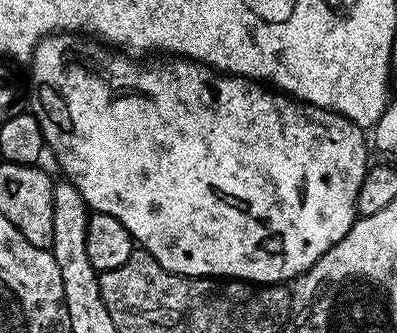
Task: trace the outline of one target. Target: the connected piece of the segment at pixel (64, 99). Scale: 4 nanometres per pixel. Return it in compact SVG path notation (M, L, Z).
M52 34L46 36L44 40L40 40L35 45L35 52L31 55L29 61L29 67L31 67L31 76L29 72L29 111L32 116L37 118L37 122L41 126L44 145L50 151L51 148L55 151L55 160L59 163L60 170L67 175L64 176L66 183L72 184L79 191L88 209L96 212L104 212L105 214L113 214L113 218L117 218L117 222L121 222L121 226L125 226L125 230L129 230L129 234L136 245L142 251L146 252L148 256L152 256L165 270L169 270L173 274L177 274L178 276L246 280L256 286L287 284L288 282L298 280L303 273L314 266L317 258L321 258L321 254L325 254L333 245L341 242L341 238L345 238L345 234L349 234L349 230L355 225L357 219L357 213L355 211L357 190L361 190L361 182L365 178L369 167L369 159L367 160L367 144L369 148L369 140L368 137L367 140L363 137L366 136L364 129L359 128L347 116L342 116L340 112L331 112L328 108L318 108L312 104L304 104L270 86L264 86L258 80L248 80L245 76L228 76L226 72L219 72L216 68L210 68L207 64L198 64L195 60L163 58L160 59L163 60L160 64L138 64L135 60L138 59L132 58L122 51L112 50L110 47L104 46L102 43L96 42L91 38L80 38L75 34Z

